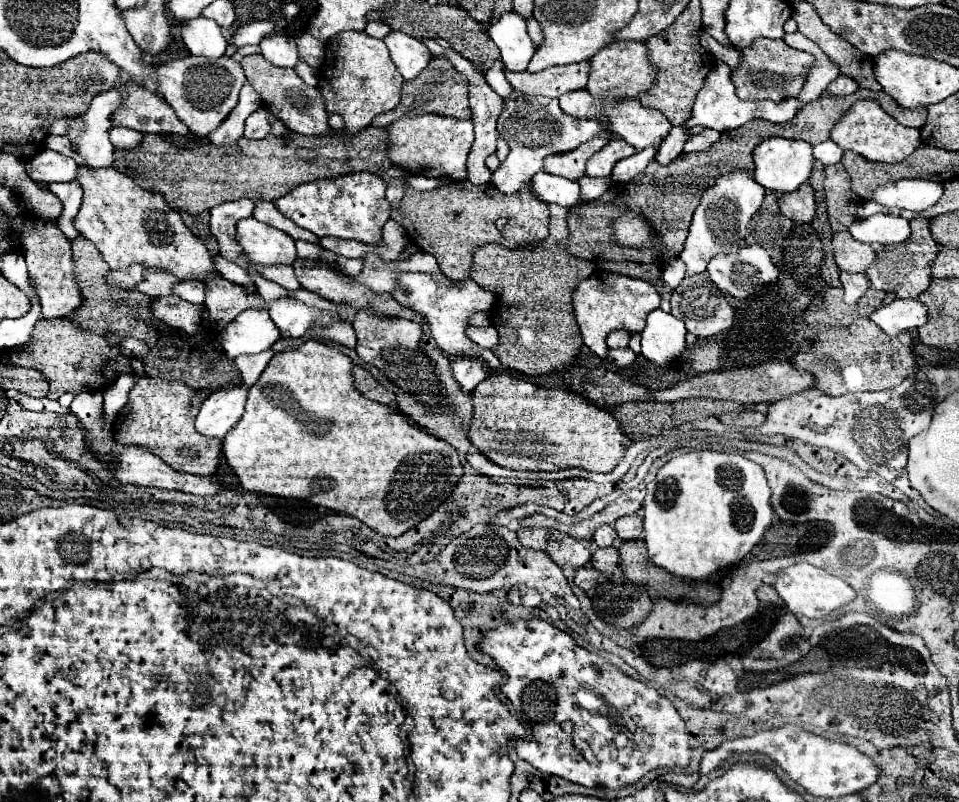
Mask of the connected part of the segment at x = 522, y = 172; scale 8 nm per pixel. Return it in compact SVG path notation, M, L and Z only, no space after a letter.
M519 95L517 99L505 101L497 121L497 131L509 143L511 153L501 163L501 167L493 173L491 183L505 195L513 195L515 191L521 191L523 187L527 187L527 183L531 181L531 175L543 169L545 155L573 151L575 147L579 147L581 143L587 143L593 137L613 139L613 135L605 131L599 121L583 121L563 113L559 107L559 99L527 97L527 95Z

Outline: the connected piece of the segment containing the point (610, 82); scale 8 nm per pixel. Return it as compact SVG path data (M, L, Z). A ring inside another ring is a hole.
M639 41L611 43L603 47L603 51L591 57L591 75L587 83L587 91L603 97L639 97L643 91L651 87L655 79L655 69L647 61L647 47Z

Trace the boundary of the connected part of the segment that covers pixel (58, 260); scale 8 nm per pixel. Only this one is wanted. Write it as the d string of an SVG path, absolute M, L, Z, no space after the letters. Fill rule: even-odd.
M35 221L33 227L25 223L25 261L29 267L29 277L35 283L35 291L41 299L41 313L47 319L63 317L73 313L81 305L81 295L73 275L73 257L69 239L57 229L55 223Z

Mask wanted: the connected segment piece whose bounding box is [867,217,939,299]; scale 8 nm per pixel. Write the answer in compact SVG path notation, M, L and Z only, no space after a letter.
M917 217L917 219L911 219L909 223L911 223L911 237L907 241L903 241L901 245L885 245L877 253L871 267L867 269L867 277L869 277L873 289L893 291L901 299L907 299L907 297L915 299L921 291L925 291L929 287L931 263L935 261L935 257L939 253L939 245L935 243L935 239L931 237L931 231L929 231L929 221L923 217Z

